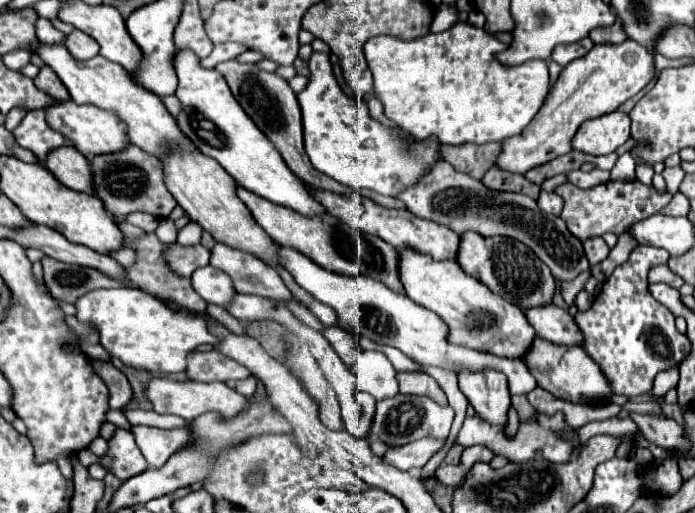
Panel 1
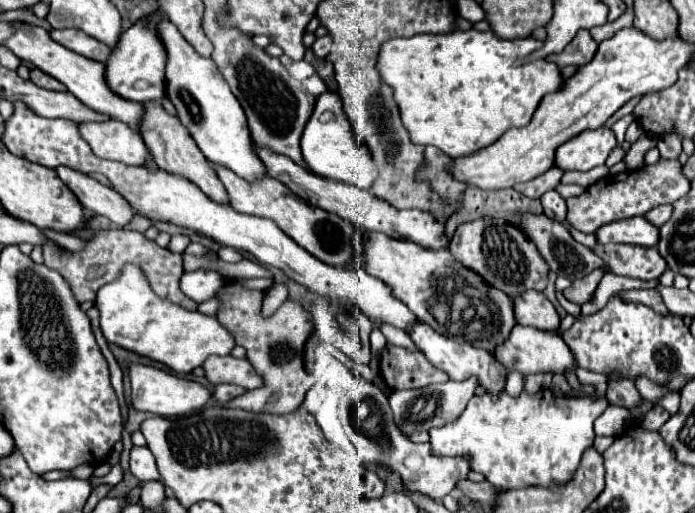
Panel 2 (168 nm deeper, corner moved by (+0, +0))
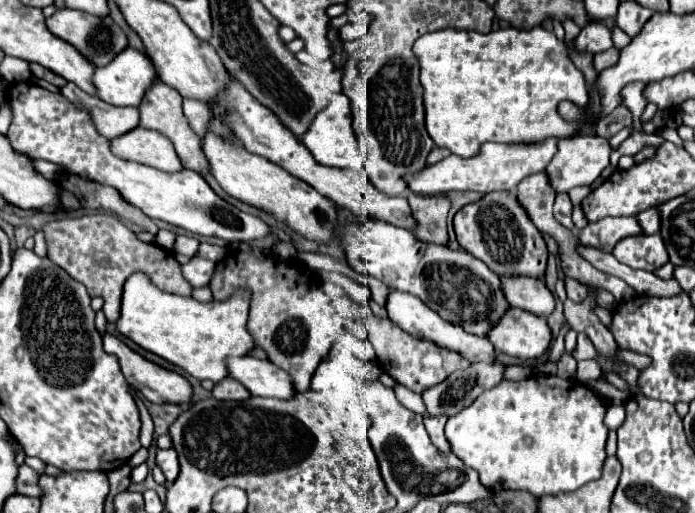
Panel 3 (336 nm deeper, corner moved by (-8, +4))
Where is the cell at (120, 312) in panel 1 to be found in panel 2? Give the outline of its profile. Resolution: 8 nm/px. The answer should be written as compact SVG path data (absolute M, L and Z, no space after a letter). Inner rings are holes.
M126 264L114 282L98 290L96 308L100 310L100 328L108 342L152 358L176 374L188 374L202 366L206 358L226 356L234 348L234 336L216 316L182 310L178 304L162 300L152 292L144 272L136 264Z

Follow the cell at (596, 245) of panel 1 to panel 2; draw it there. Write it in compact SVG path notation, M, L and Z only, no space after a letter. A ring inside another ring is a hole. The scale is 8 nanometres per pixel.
M606 244L594 246L594 252L604 258L604 262L610 266L610 272L618 276L658 280L666 270L666 262L656 248L642 248L634 244Z

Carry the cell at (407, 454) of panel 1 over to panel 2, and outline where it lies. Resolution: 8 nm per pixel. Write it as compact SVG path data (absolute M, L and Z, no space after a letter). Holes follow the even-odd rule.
M522 390L522 394L516 398L502 392L498 394L496 400L492 400L492 394L480 394L468 402L466 410L456 420L456 424L432 428L430 444L436 456L464 456L474 472L480 472L486 478L486 482L502 490L528 488L528 486L542 486L542 488L562 486L568 484L568 480L578 470L582 454L586 452L586 448L592 446L596 438L592 424L606 410L606 406L608 406L606 397L600 400L562 398L554 396L552 390L536 394L528 394L526 390Z

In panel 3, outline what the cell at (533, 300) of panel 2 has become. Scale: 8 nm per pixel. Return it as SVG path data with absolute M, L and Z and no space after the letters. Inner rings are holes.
M502 276L502 290L512 308L532 312L536 316L550 316L556 298L546 288L544 280L530 280L526 276Z

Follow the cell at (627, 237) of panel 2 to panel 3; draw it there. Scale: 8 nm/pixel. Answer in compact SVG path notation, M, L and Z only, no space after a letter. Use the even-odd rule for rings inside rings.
M602 218L594 224L588 224L578 232L578 238L586 246L600 248L604 252L612 252L618 240L628 236L642 234L642 226L636 218Z

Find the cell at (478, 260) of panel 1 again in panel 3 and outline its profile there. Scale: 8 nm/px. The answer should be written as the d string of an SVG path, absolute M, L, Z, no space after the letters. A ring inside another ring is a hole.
M492 192L482 200L464 206L454 216L458 244L482 260L498 276L544 278L548 248L526 210L514 198L514 192Z

